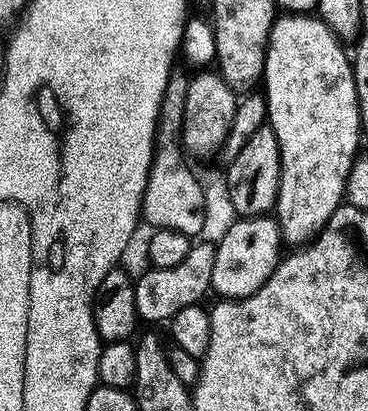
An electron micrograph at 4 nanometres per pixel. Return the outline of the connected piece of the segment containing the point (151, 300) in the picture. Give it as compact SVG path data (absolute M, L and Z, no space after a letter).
M197 241L186 252L186 260L182 264L174 264L174 268L148 268L141 278L135 279L136 313L148 322L167 323L174 312L203 303L204 293L212 290L212 273L214 272L215 245L210 241Z

